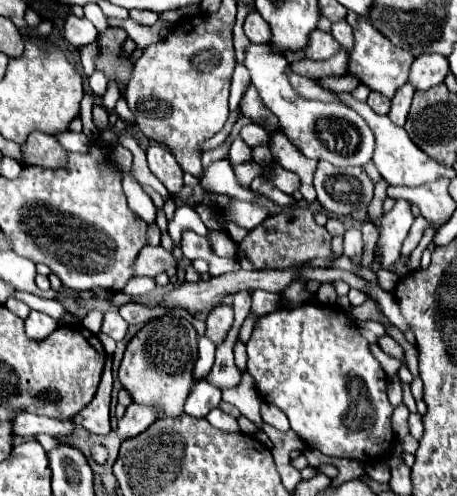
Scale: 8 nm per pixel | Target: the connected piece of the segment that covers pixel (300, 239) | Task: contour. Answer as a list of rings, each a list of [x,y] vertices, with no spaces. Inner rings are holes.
[[[304,199],[290,205],[284,213],[268,217],[258,229],[252,229],[238,245],[238,263],[246,271],[258,269],[288,269],[292,265],[304,265],[316,257],[330,257],[330,233],[314,223],[309,203]]]

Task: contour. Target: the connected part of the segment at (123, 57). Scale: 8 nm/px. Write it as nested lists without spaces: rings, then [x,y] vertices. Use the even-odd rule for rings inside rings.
[[[106,29],[106,33],[100,33],[96,43],[98,43],[98,57],[94,59],[94,65],[98,71],[106,75],[108,81],[116,81],[120,87],[124,87],[134,69],[134,61],[130,55],[124,53],[124,41],[128,39],[124,29]]]

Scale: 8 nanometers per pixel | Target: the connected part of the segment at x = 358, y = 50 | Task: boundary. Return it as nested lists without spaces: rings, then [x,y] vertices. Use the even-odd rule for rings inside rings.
[[[366,17],[360,19],[360,27],[354,31],[354,39],[356,39],[356,45],[350,53],[350,65],[348,65],[350,73],[354,77],[358,77],[360,83],[368,85],[372,91],[378,91],[392,99],[394,91],[398,91],[406,83],[414,57],[410,53],[406,53],[404,49],[392,45],[378,29],[374,29],[368,23]]]

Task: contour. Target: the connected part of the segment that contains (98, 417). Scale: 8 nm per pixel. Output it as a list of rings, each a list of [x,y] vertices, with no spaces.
[[[106,359],[102,381],[98,385],[94,399],[90,401],[90,405],[86,405],[86,409],[76,413],[72,419],[76,425],[82,425],[90,433],[100,433],[100,435],[110,433],[110,391],[112,391],[110,367],[112,367],[112,361]]]

